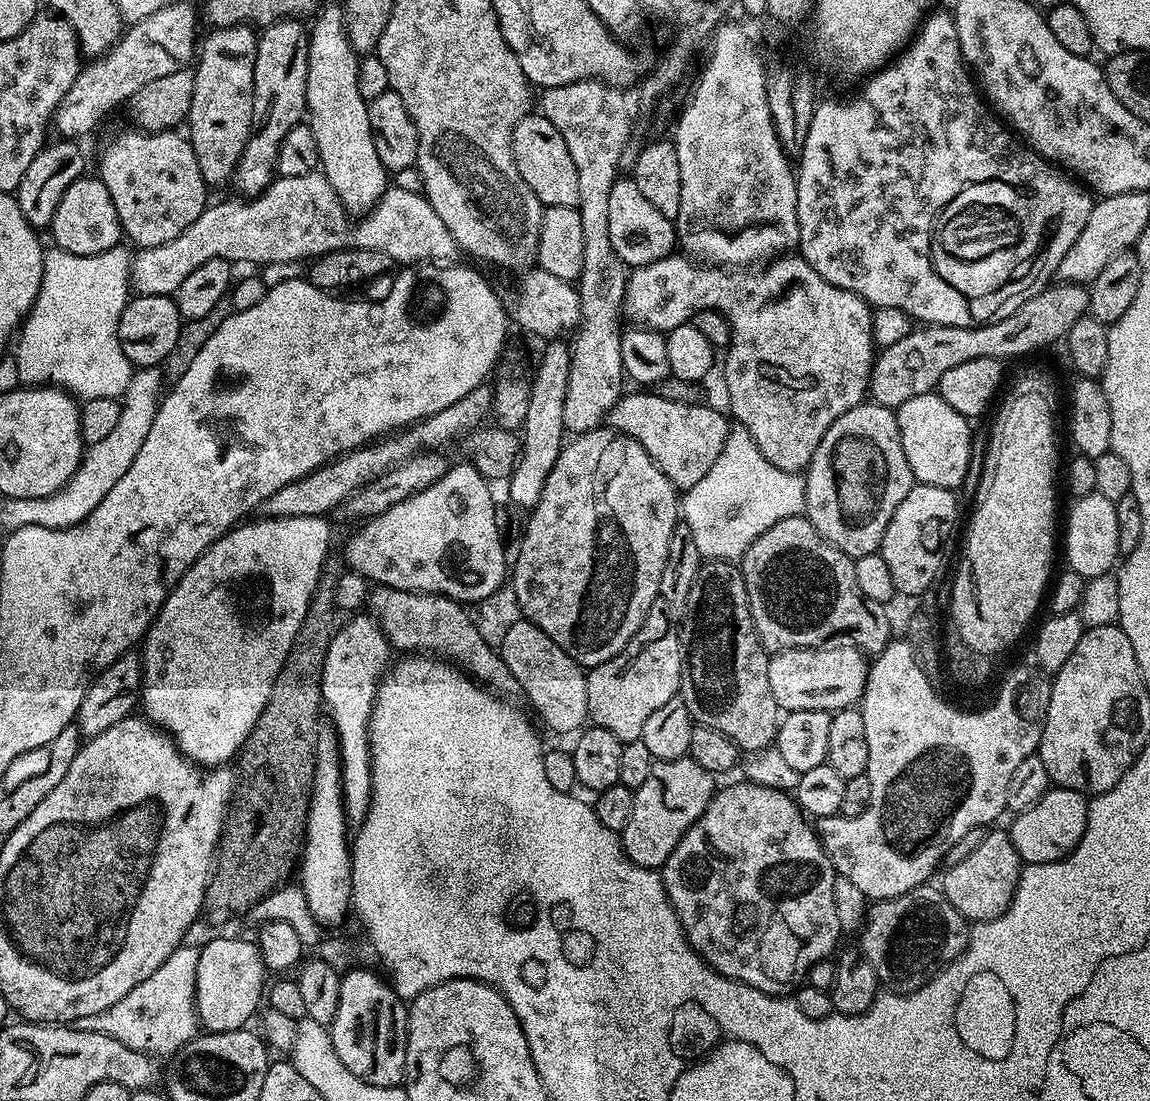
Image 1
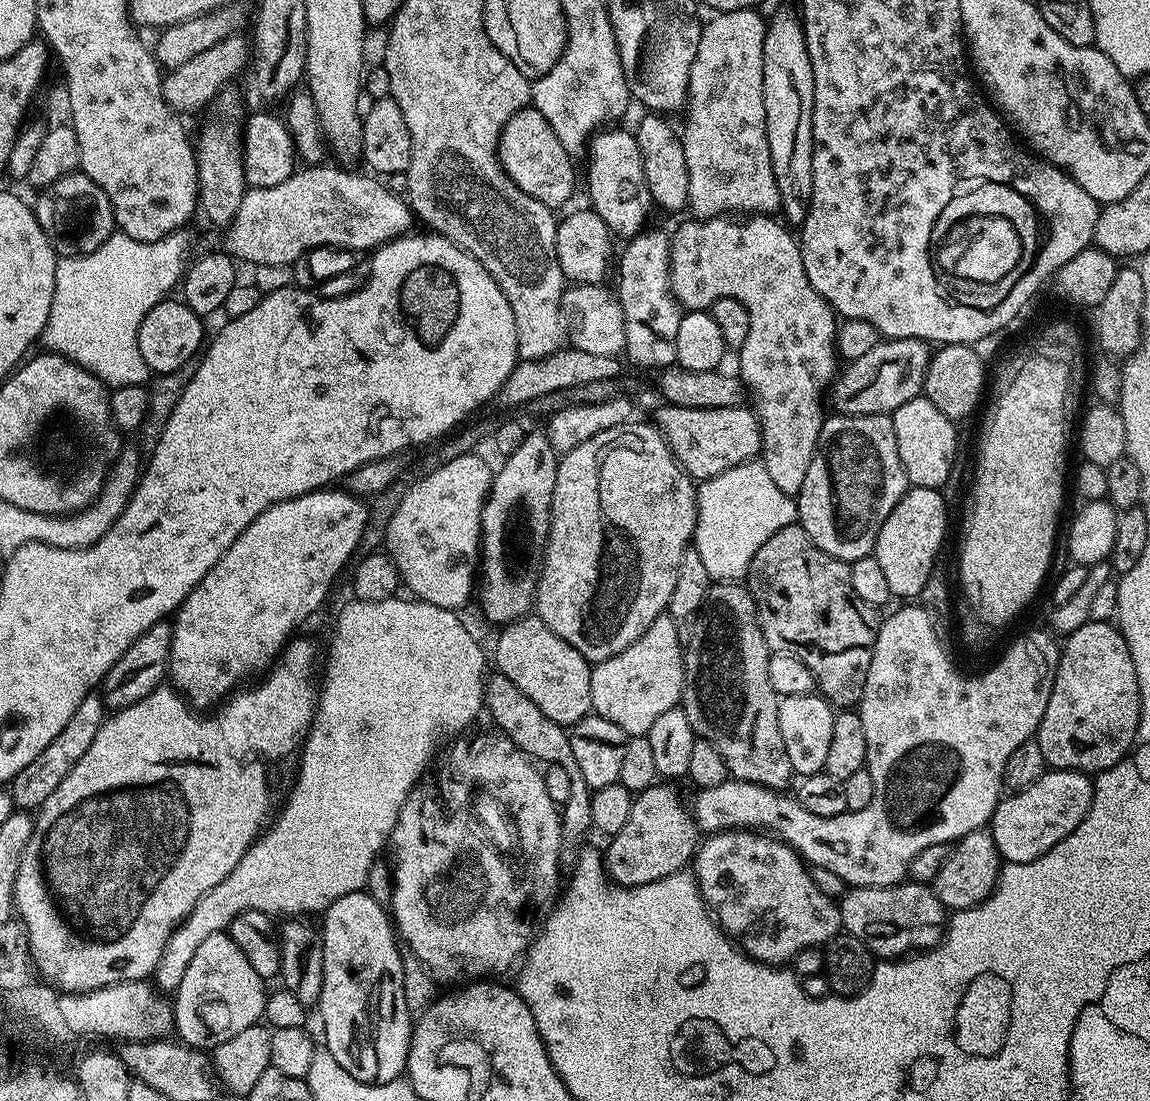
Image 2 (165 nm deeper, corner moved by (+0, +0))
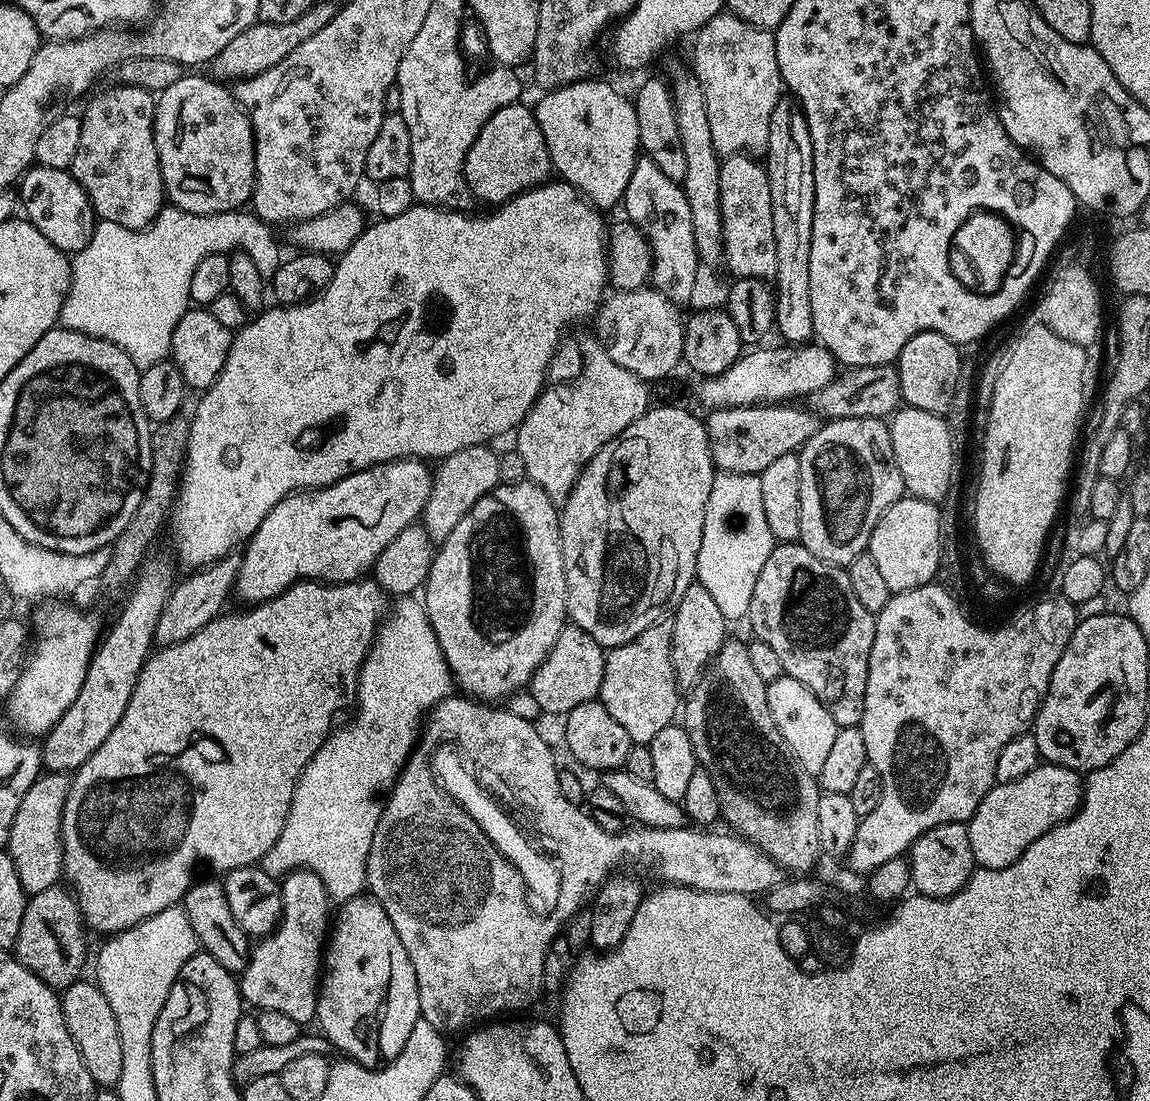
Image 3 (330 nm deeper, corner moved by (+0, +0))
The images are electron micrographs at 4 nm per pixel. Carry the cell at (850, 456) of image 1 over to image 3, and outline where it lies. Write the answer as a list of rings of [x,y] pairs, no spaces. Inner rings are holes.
[[[842,418],[841,420],[829,420],[821,423],[816,433],[807,440],[803,448],[799,449],[798,455],[800,465],[802,466],[802,498],[800,499],[802,502],[802,530],[800,531],[799,543],[804,544],[806,550],[810,550],[810,554],[814,554],[826,562],[846,566],[859,552],[867,549],[870,542],[870,534],[874,530],[874,526],[878,526],[878,518],[882,518],[882,514],[886,514],[886,510],[890,510],[890,506],[894,506],[894,502],[898,502],[900,497],[905,495],[902,474],[894,462],[894,446],[890,442],[888,424],[880,418]]]

